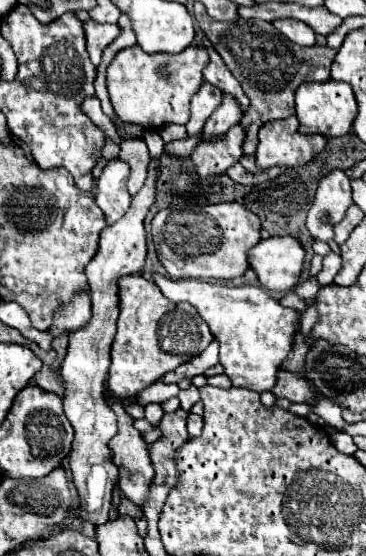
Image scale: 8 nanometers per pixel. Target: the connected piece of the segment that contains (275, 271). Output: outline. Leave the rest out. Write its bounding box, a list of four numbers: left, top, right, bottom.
[248,236,304,292]

